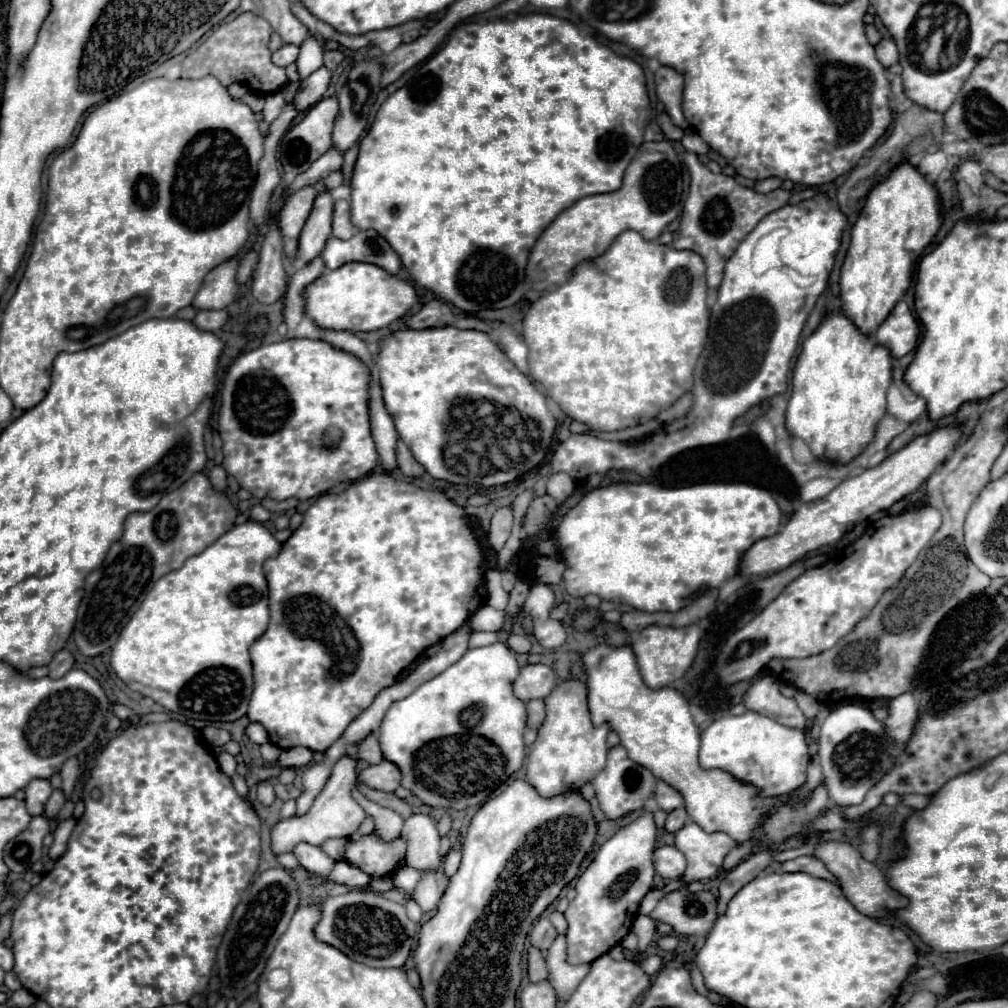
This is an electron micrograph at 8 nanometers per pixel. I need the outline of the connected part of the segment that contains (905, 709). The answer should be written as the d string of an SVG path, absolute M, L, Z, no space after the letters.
M912 693L898 695L888 701L888 717L882 721L886 735L896 741L904 743L912 737L912 721L916 721L916 699Z

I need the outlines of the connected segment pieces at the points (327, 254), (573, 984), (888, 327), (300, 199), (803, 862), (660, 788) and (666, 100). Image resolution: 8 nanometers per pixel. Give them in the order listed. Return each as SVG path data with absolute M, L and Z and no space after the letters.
M372 229L358 231L348 241L330 237L320 257L328 269L338 269L340 265L350 263L350 261L362 261L362 263L378 265L386 269L388 273L396 275L402 267L400 257L396 261L396 251L388 245L388 241L382 235L378 235Z
M558 935L554 939L554 943L550 945L546 963L548 963L548 981L552 981L552 987L558 995L558 999L562 999L562 1001L566 1001L576 991L576 987L580 985L580 981L586 977L586 973L590 969L590 965L574 967L566 961L564 935Z
M898 301L892 313L884 319L884 323L876 331L876 343L890 349L894 359L904 357L906 353L916 349L918 343L918 323L912 317L906 301Z
M304 187L298 193L294 193L286 205L280 211L280 227L282 227L282 237L284 237L284 253L290 261L296 259L298 251L298 237L300 231L312 211L314 199L316 199L316 187Z
M798 857L798 859L792 859L792 861L786 861L782 863L782 871L802 871L802 873L808 873L812 877L820 877L820 879L826 879L826 881L838 881L822 861L816 861L814 857Z
M658 781L658 785L656 785L656 803L664 811L674 811L676 807L680 807L684 803L684 799L674 787L670 787L664 781Z
M660 67L656 71L656 93L658 93L658 99L664 103L666 107L666 113L670 115L672 123L676 127L682 127L686 129L688 123L682 115L682 91L684 91L684 77L670 69L670 67Z

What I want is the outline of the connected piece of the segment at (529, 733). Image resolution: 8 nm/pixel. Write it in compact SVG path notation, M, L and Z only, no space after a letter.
M532 699L526 703L528 709L528 723L526 723L526 733L524 733L524 741L526 745L532 745L536 739L536 733L540 729L540 725L544 723L546 711L544 711L544 701L542 699Z

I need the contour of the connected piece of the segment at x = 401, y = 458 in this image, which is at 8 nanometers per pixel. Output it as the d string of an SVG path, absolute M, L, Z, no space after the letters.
M398 439L398 445L396 445L396 463L406 477L420 477L424 473L424 467L412 457L410 449L402 439Z

